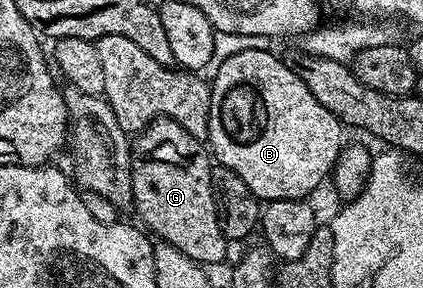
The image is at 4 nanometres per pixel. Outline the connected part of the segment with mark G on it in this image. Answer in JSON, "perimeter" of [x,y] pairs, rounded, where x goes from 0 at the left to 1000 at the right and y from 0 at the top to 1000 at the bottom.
{"perimeter":[[[369,410],[319,469],[310,514],[312,715],[329,767],[381,844],[416,854],[449,903],[492,931],[525,906],[541,844],[515,778],[501,663],[506,563],[485,497],[449,472],[409,410]]]}

